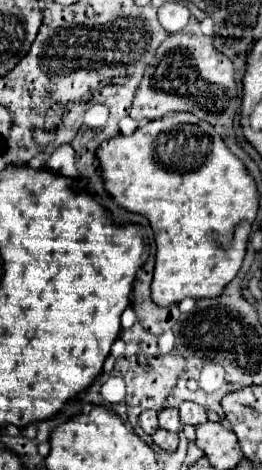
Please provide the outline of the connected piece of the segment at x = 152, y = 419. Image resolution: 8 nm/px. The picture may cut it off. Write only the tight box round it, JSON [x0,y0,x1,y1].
[140,410,158,434]

